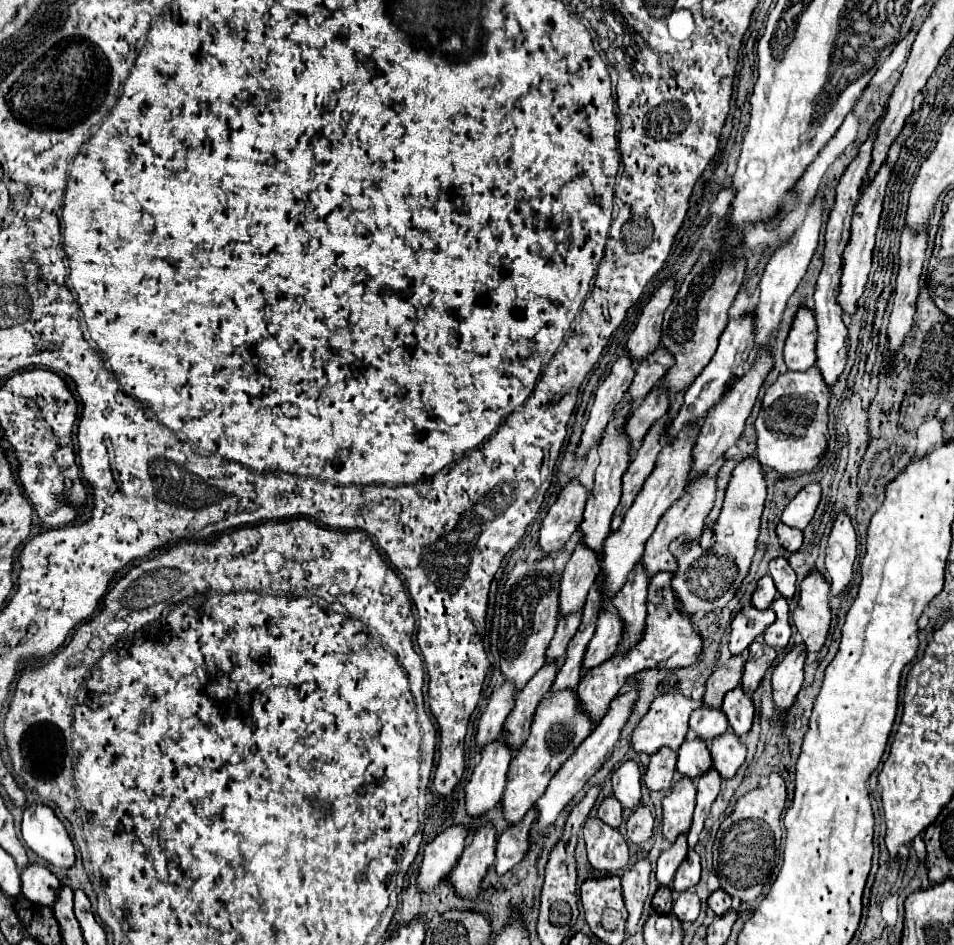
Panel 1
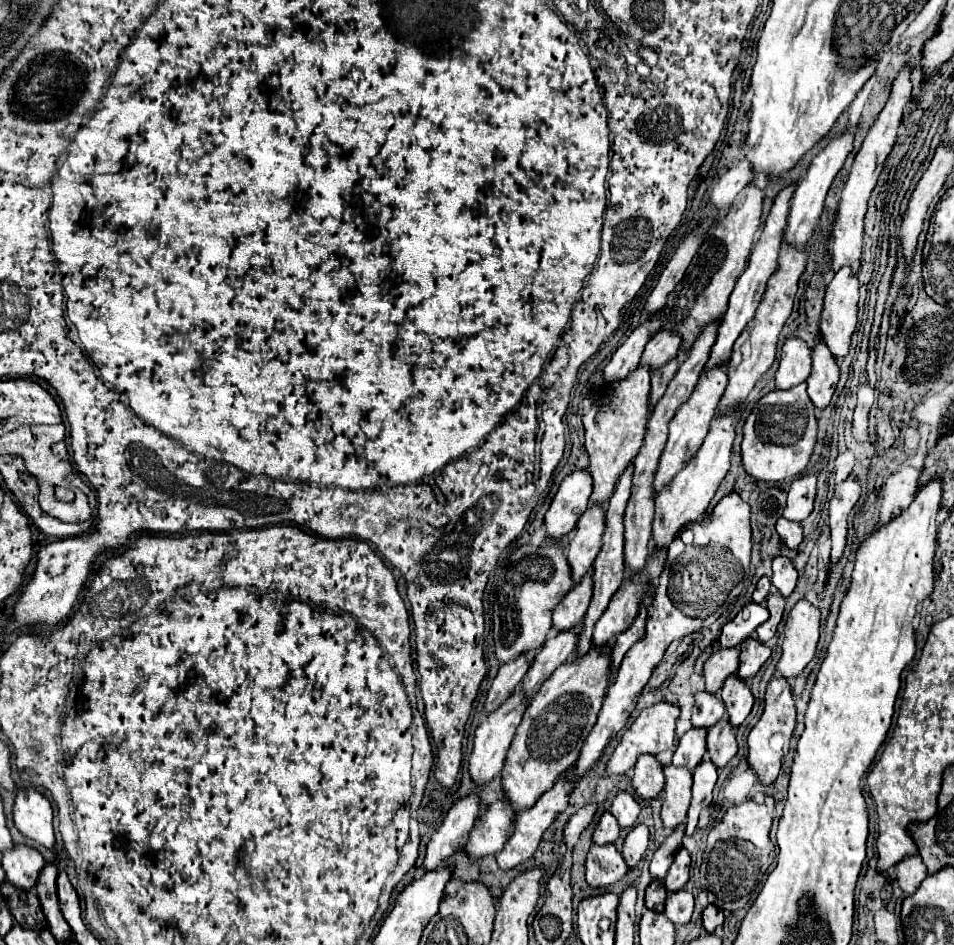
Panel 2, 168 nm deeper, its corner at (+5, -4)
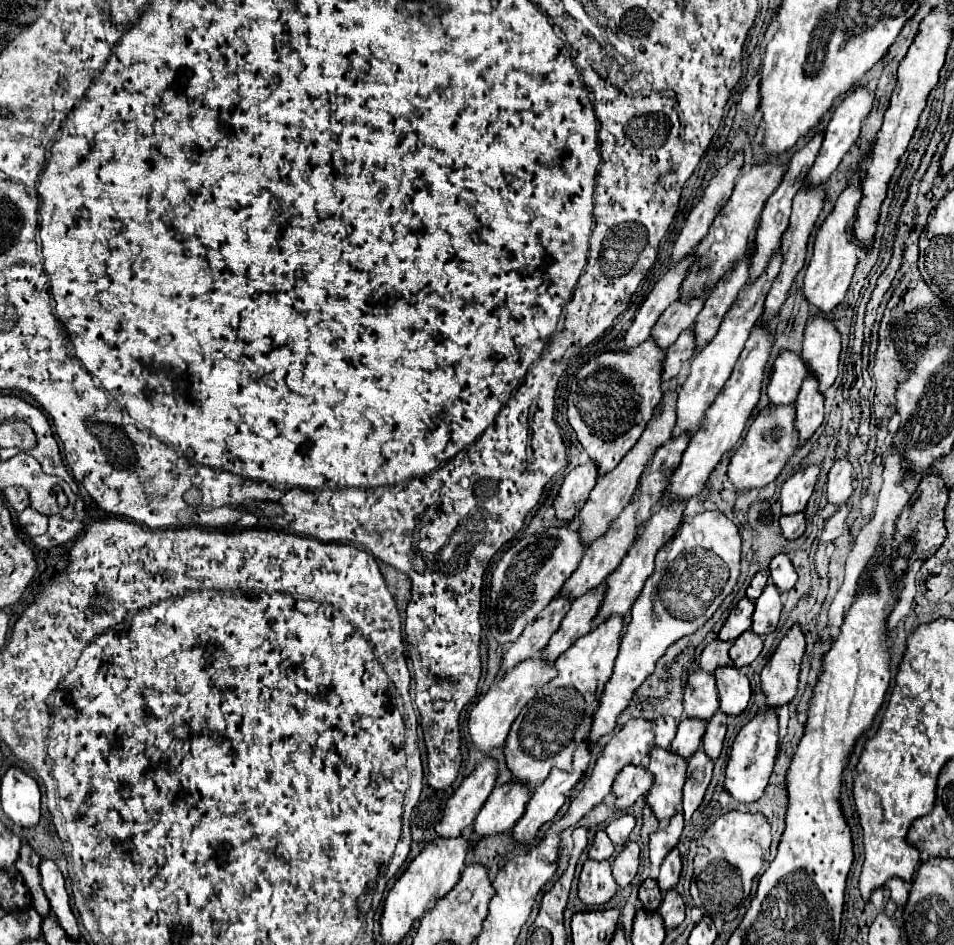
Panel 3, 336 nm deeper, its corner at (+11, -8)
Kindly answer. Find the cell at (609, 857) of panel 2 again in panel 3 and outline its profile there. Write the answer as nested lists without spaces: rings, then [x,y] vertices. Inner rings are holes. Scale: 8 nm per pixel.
[[[587,859],[579,875],[579,899],[585,905],[605,905],[617,891],[609,861]]]

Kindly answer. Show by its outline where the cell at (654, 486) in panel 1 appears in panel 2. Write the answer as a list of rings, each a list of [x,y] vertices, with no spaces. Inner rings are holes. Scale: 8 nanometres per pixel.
[[[727,367],[711,369],[711,373],[701,373],[701,379],[699,379],[699,385],[695,387],[695,393],[691,395],[691,399],[687,399],[679,407],[679,413],[675,413],[675,417],[671,419],[669,439],[667,439],[667,445],[663,449],[663,455],[659,459],[657,473],[653,479],[655,495],[673,481],[675,473],[679,473],[691,461],[691,457],[695,457],[695,453],[699,451],[699,445],[703,445],[703,439],[709,433],[709,423],[715,417],[715,409],[717,409],[719,397],[723,395],[725,385],[727,385]]]

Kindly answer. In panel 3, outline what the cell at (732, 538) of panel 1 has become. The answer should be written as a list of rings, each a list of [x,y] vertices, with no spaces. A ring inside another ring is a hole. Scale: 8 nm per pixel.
[[[703,511],[695,515],[693,519],[687,517],[683,519],[677,534],[655,557],[655,573],[647,579],[641,595],[635,599],[631,607],[631,623],[627,625],[627,631],[621,639],[619,655],[615,659],[615,671],[611,679],[605,683],[605,691],[601,695],[601,705],[595,713],[595,721],[591,727],[591,745],[595,739],[603,737],[605,733],[611,733],[615,727],[617,717],[621,711],[629,705],[633,691],[645,681],[649,673],[653,673],[657,659],[667,651],[671,643],[677,639],[695,633],[699,627],[705,625],[705,621],[717,611],[721,601],[731,593],[731,589],[737,583],[739,577],[739,555],[741,555],[741,537],[737,527],[733,525],[731,519],[727,519],[721,511]]]

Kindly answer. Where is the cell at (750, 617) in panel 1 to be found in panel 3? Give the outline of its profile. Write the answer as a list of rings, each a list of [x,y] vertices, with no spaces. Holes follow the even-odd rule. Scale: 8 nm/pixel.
[[[743,597],[729,613],[725,625],[719,631],[719,639],[729,641],[729,639],[737,639],[743,631],[747,631],[751,627],[751,615],[753,615],[755,603],[747,597]]]

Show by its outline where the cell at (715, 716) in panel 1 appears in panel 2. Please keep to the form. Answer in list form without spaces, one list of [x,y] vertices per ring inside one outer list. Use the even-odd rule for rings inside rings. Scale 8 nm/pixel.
[[[695,693],[695,705],[693,705],[693,715],[691,715],[691,723],[693,727],[703,727],[709,729],[715,723],[721,721],[725,713],[725,705],[721,699],[717,699],[711,693]]]

